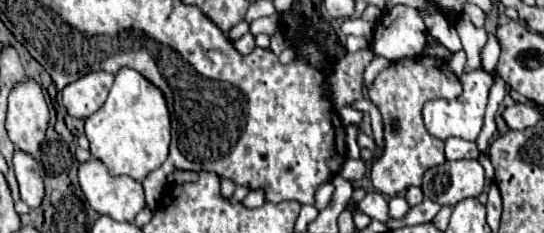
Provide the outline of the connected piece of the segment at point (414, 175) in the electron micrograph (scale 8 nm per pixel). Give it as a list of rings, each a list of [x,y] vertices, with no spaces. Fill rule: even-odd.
[[[419,56],[391,62],[389,68],[379,72],[369,90],[369,100],[379,108],[385,124],[385,148],[383,156],[373,162],[371,182],[373,186],[387,196],[397,196],[409,186],[421,186],[423,174],[427,168],[439,166],[445,162],[443,142],[433,138],[423,126],[423,104],[437,98],[457,98],[463,88],[459,78],[449,70],[445,60],[435,56]],[[393,120],[399,122],[399,130],[393,130]]]

